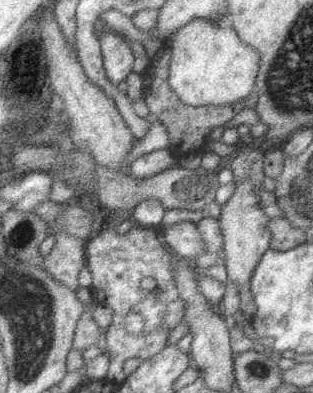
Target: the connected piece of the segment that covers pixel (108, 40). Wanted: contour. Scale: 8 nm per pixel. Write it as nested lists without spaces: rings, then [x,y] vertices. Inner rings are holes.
[[[105,30],[105,34],[101,34],[99,38],[101,38],[99,46],[103,48],[105,70],[109,80],[117,86],[121,82],[129,82],[129,76],[133,74],[133,66],[135,66],[135,54],[129,42],[125,42],[127,36]]]

